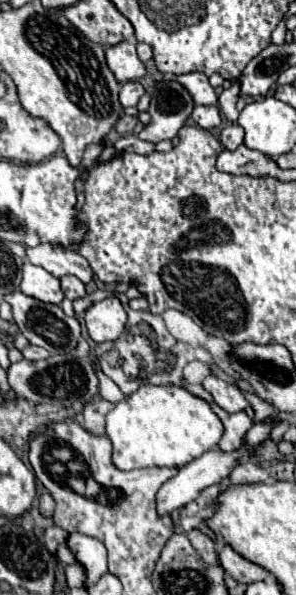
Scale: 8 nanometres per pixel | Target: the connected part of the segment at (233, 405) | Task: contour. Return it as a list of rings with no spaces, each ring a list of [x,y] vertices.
[[[209,375],[203,379],[203,387],[213,395],[213,401],[229,411],[229,413],[237,413],[237,411],[245,411],[249,407],[249,401],[245,399],[245,395],[241,393],[239,387],[235,385],[229,385],[225,381],[221,381],[219,377],[215,375]]]

